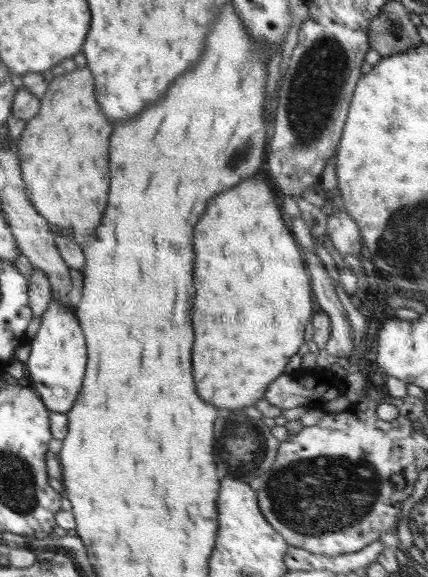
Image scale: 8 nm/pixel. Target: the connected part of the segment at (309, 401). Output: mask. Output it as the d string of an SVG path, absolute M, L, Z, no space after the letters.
M300 369L274 379L268 385L263 399L281 410L296 406L304 406L309 410L318 409L336 397L344 400L346 386L345 377L334 374L331 369Z

